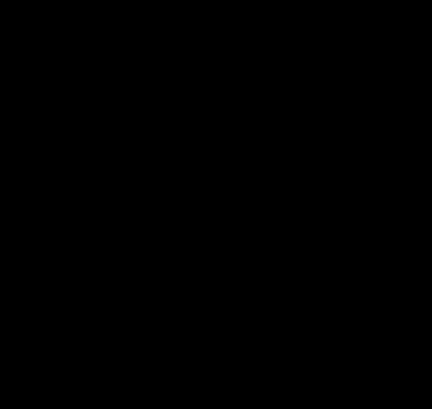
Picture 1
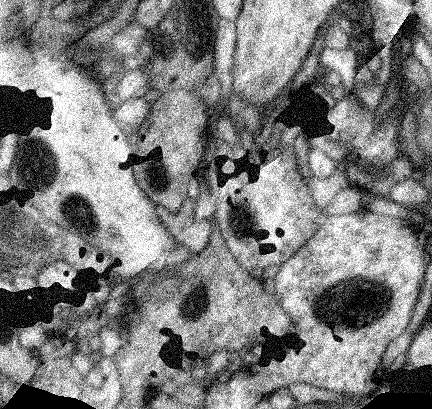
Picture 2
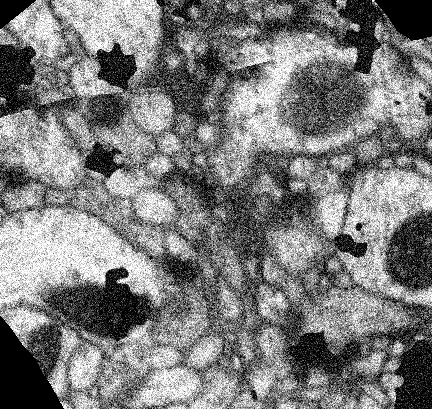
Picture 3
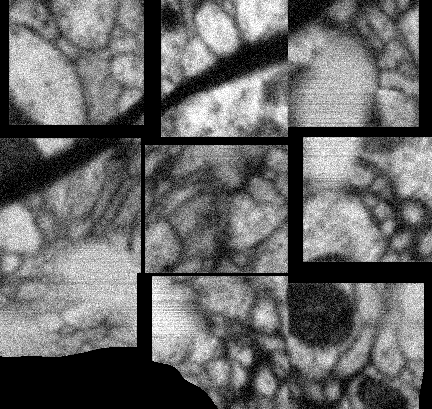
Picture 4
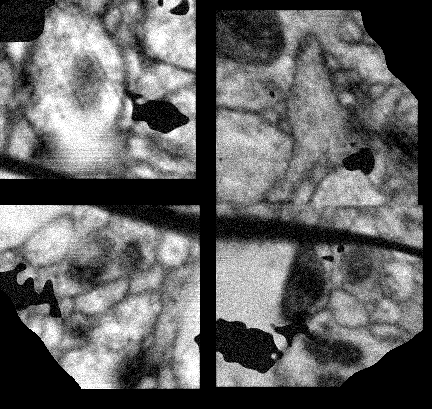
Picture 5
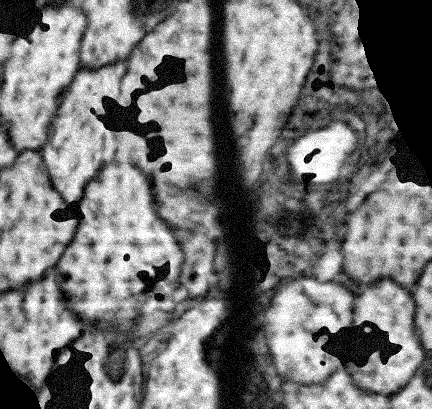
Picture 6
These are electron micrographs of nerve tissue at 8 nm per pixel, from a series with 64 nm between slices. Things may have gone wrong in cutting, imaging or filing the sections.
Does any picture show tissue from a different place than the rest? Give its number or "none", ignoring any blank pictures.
6

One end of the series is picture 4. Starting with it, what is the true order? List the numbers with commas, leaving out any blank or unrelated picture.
4, 3, 5, 2

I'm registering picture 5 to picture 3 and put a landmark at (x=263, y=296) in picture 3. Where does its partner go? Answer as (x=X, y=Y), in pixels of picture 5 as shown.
(x=295, y=200)

